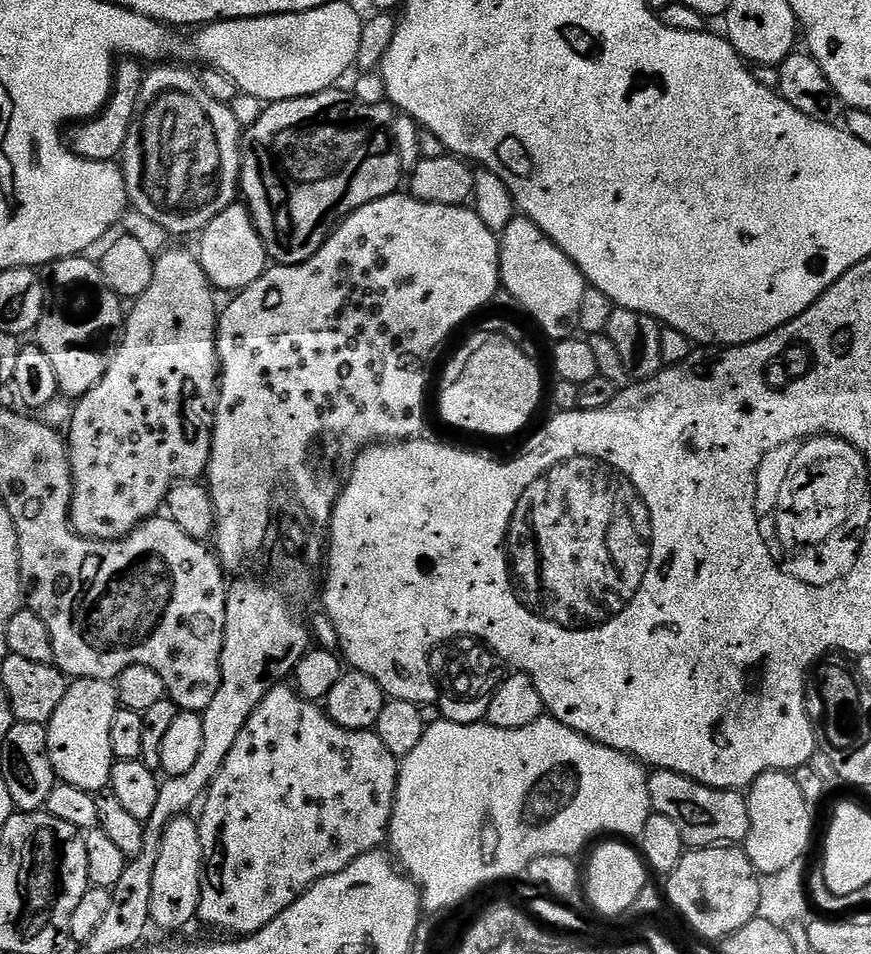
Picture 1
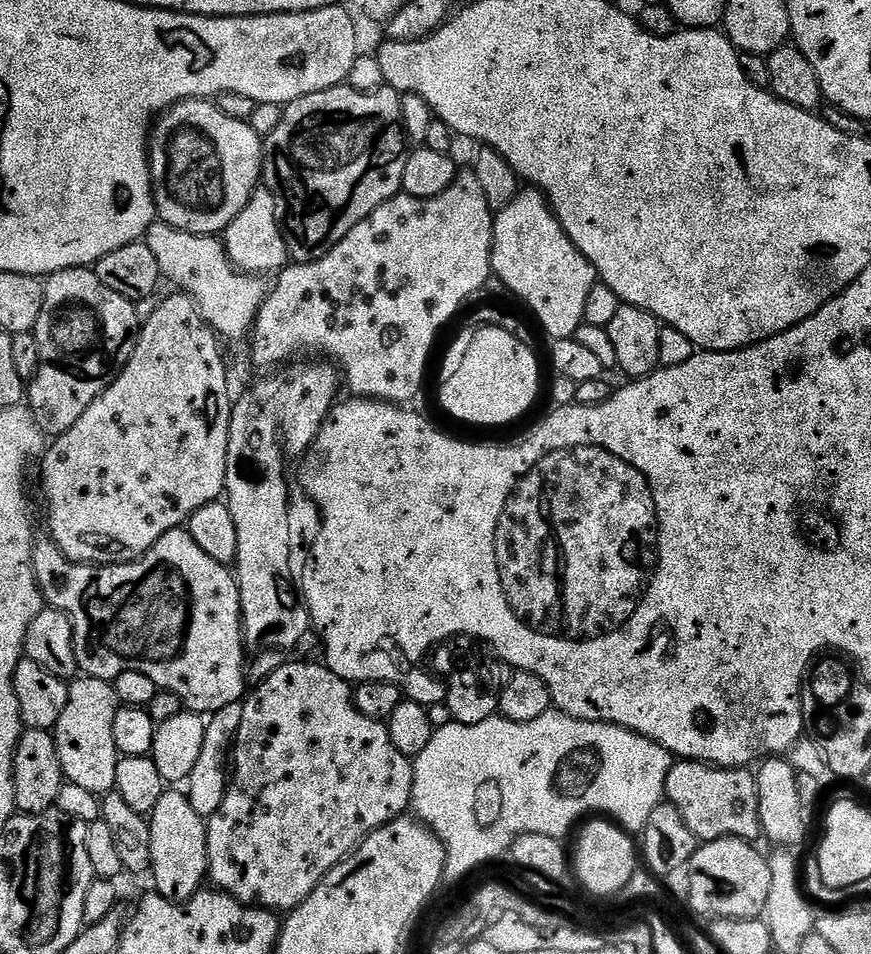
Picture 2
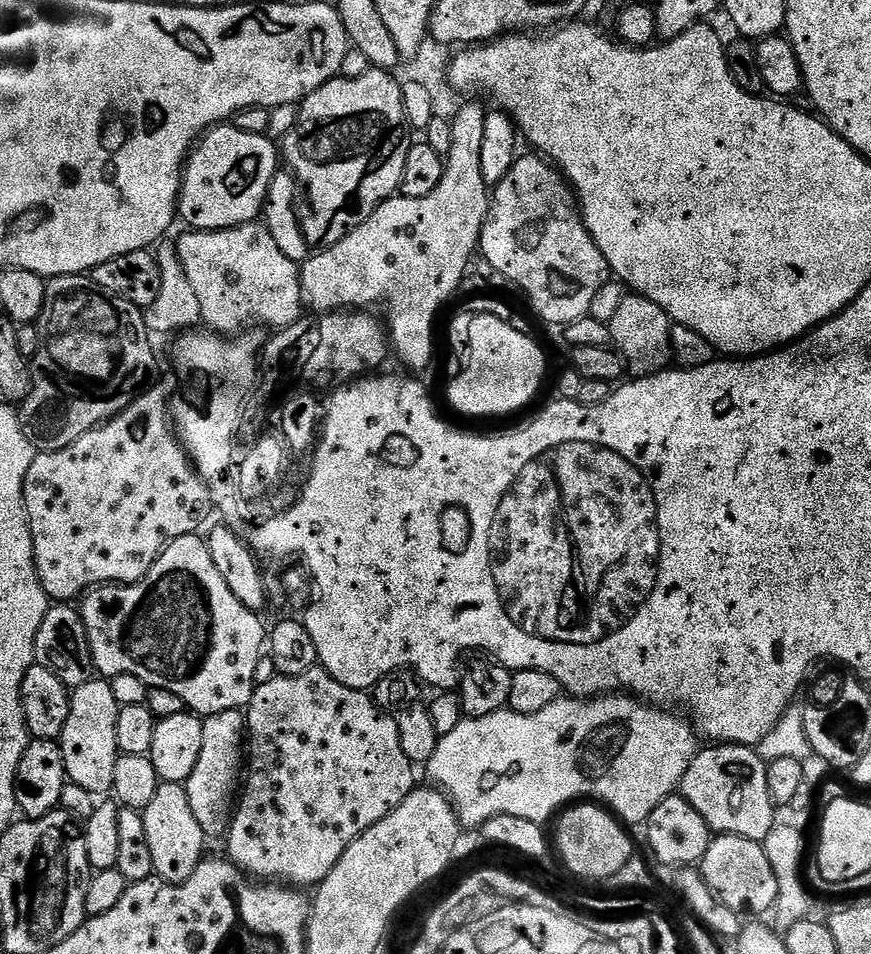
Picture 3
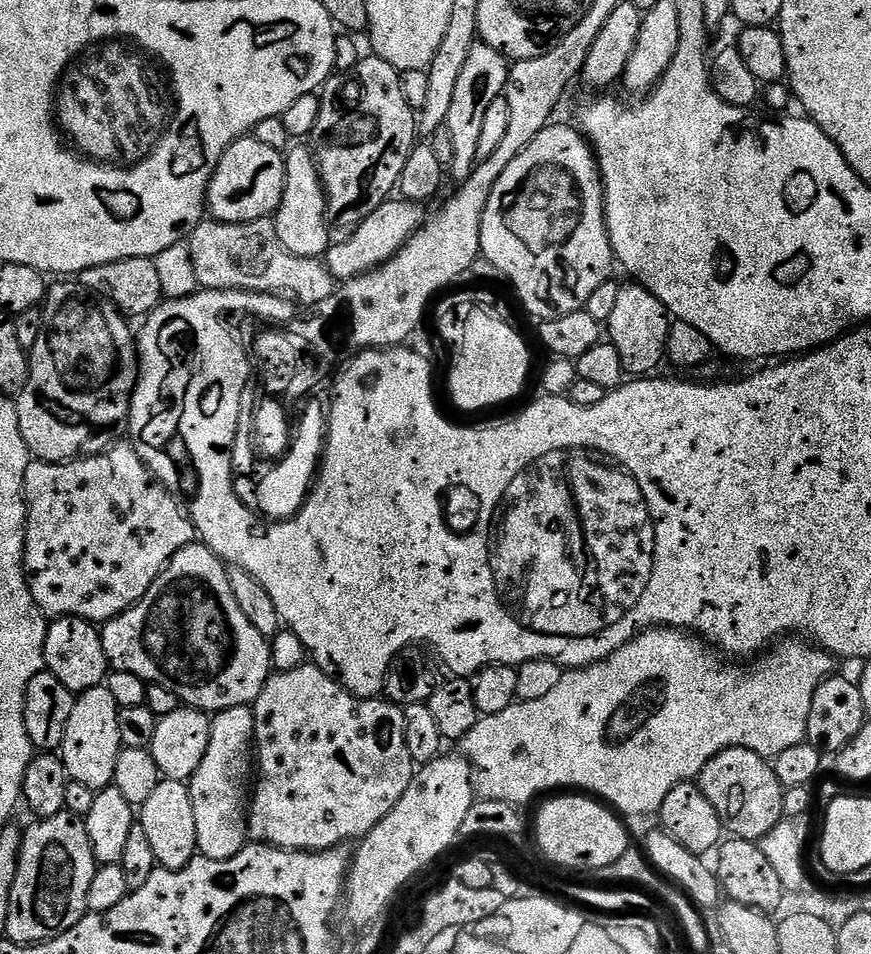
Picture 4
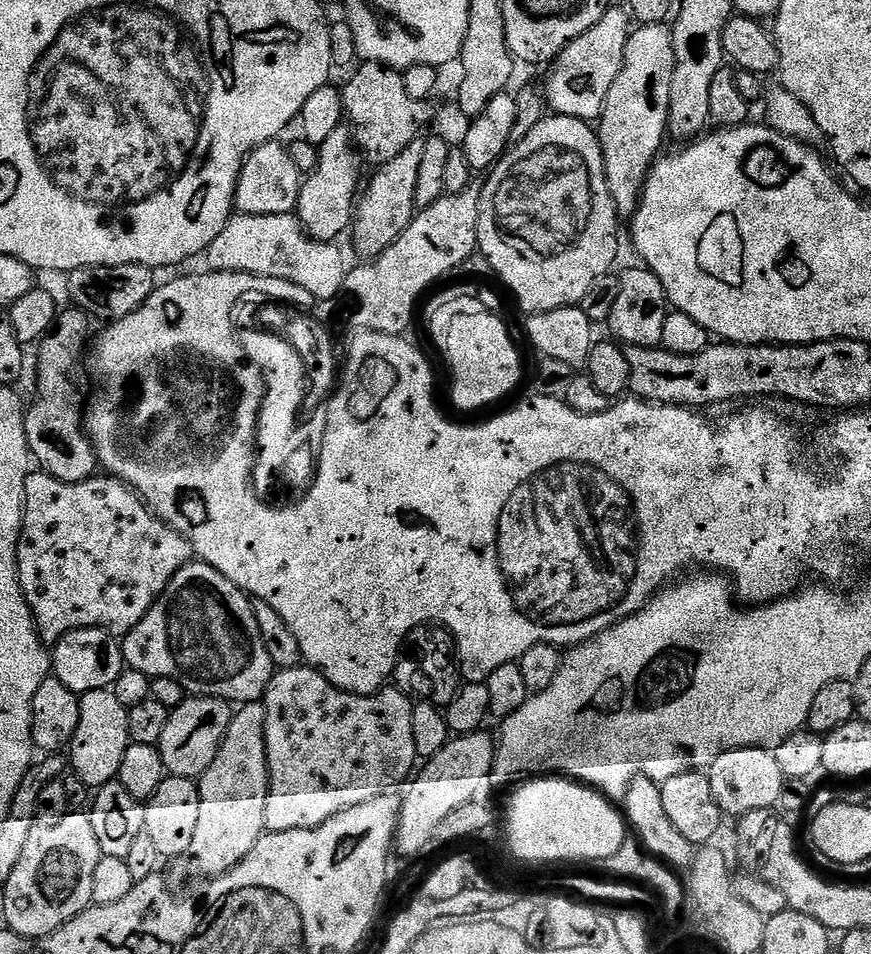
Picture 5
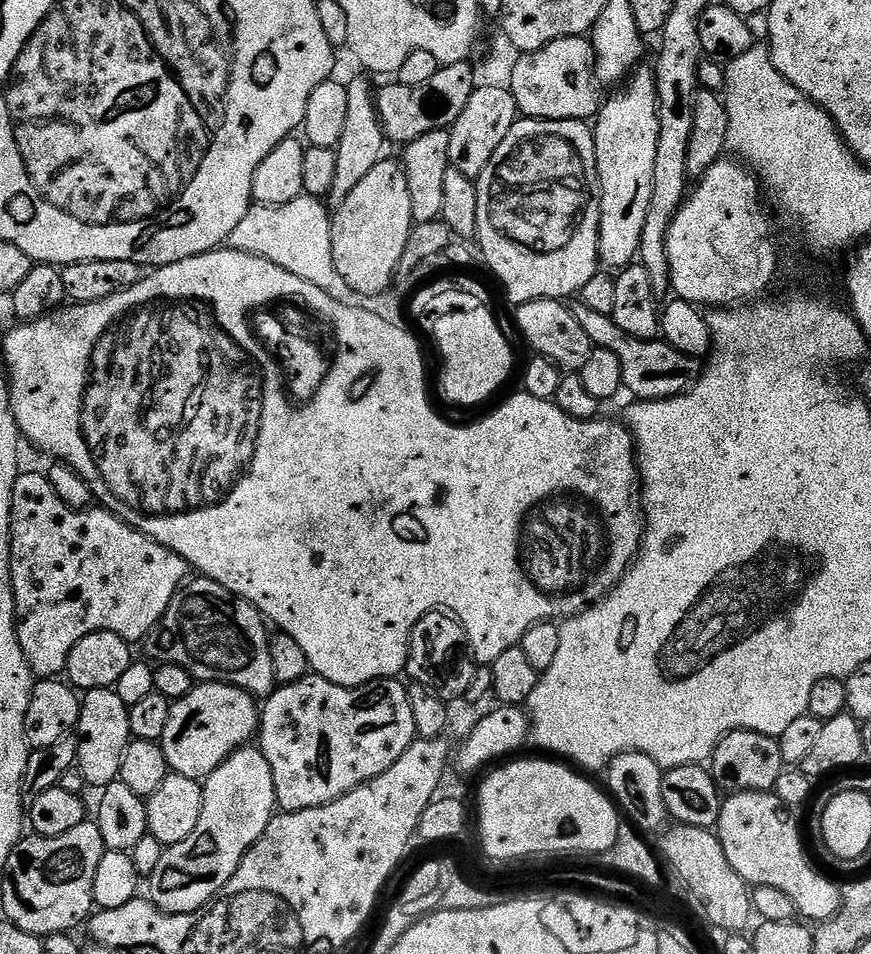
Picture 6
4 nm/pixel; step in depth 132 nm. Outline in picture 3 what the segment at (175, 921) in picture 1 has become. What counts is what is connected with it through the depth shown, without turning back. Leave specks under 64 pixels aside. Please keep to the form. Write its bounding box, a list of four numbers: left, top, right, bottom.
[142,783,206,884]

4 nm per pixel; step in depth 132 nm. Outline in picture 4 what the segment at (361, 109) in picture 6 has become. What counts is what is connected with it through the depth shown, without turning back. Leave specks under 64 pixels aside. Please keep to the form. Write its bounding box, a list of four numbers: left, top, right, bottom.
[274,142,334,260]

